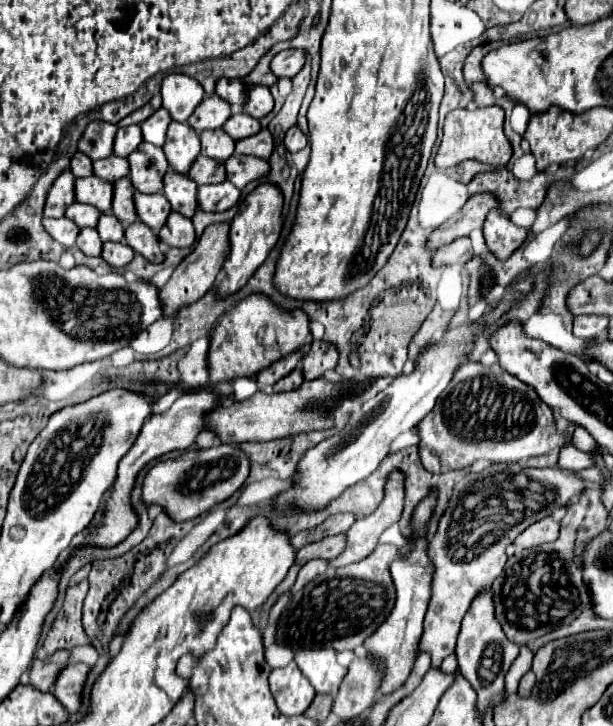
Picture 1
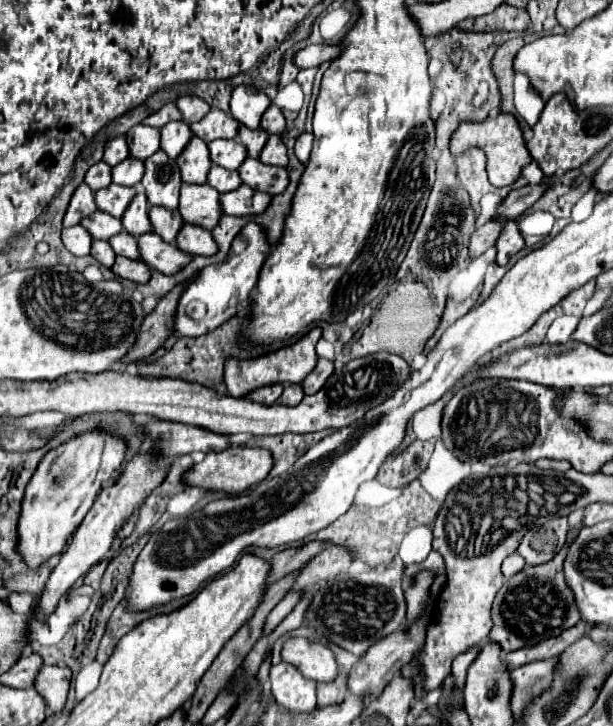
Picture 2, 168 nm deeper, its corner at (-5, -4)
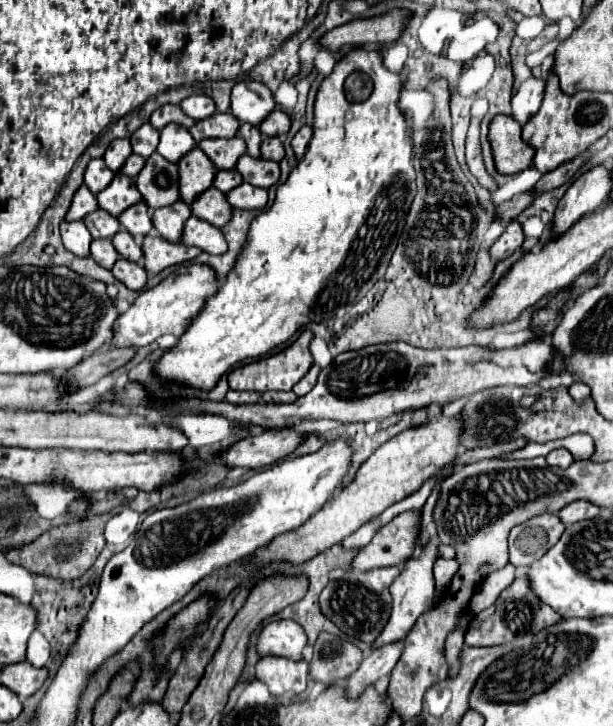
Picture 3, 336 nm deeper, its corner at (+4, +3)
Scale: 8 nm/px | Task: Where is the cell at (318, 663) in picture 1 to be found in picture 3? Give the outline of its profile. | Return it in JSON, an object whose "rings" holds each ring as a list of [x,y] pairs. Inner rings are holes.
{"rings":[[[272,620],[268,622],[256,642],[256,652],[260,656],[284,656],[292,660],[302,658],[302,650],[306,646],[304,628],[292,620]]]}

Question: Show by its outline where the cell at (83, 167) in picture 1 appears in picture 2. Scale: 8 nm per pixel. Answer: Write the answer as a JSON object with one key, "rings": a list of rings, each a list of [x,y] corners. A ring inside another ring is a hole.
{"rings":[[[103,161],[91,165],[89,171],[85,173],[85,183],[87,183],[93,191],[107,187],[107,185],[111,183],[111,167],[105,165]]]}

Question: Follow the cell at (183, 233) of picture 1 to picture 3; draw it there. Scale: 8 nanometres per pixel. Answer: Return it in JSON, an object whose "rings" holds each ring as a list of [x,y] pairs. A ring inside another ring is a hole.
{"rings":[[[190,216],[190,220],[186,222],[182,242],[186,246],[196,246],[208,254],[224,254],[228,250],[222,230],[196,216]]]}

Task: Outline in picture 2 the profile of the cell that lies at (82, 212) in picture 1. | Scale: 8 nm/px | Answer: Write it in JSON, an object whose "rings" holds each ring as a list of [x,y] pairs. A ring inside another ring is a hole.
{"rings":[[[95,211],[89,217],[81,219],[81,225],[91,233],[93,239],[103,239],[103,241],[107,241],[109,237],[123,231],[121,221],[107,215],[107,213],[103,213],[103,211]]]}

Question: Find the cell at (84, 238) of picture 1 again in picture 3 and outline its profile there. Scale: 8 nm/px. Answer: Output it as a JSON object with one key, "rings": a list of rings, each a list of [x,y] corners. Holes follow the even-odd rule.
{"rings":[[[94,240],[92,242],[92,246],[90,246],[90,252],[92,252],[92,258],[100,264],[100,266],[104,266],[104,268],[112,268],[114,266],[114,262],[118,260],[118,252],[116,252],[116,248],[112,246],[112,242],[110,240]]]}

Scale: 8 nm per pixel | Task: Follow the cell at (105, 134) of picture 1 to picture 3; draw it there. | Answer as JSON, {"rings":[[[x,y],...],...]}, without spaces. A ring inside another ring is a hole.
{"rings":[[[120,140],[120,142],[112,142],[112,146],[108,146],[106,154],[104,154],[104,162],[108,164],[108,168],[112,172],[120,172],[122,166],[126,164],[128,156],[132,154],[132,146],[130,140]]]}

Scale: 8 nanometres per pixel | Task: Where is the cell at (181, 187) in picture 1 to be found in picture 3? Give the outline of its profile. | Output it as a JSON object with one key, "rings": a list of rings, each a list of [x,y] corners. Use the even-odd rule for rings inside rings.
{"rings":[[[208,188],[196,202],[192,202],[192,214],[210,222],[216,228],[222,228],[232,218],[232,206],[228,204],[226,196],[216,188]]]}

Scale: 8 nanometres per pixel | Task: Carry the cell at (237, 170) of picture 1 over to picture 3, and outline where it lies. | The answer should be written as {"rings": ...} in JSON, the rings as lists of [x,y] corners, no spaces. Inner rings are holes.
{"rings":[[[248,154],[240,158],[240,162],[236,164],[236,170],[242,174],[244,182],[254,184],[258,188],[270,188],[280,178],[278,162],[264,160],[264,158],[252,158]]]}

